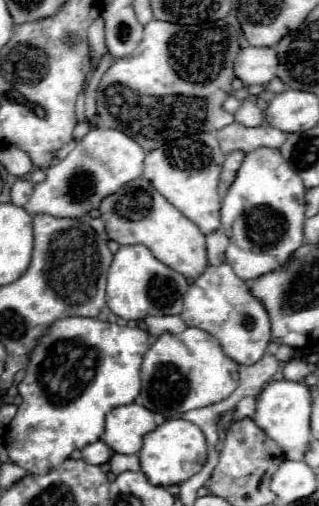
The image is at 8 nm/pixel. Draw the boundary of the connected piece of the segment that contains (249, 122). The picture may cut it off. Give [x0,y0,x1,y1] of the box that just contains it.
[234,101,264,127]

